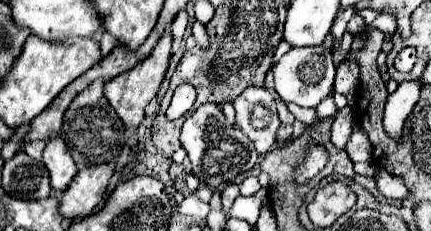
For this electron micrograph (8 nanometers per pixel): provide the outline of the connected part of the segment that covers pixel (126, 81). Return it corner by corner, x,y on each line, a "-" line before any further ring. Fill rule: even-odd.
164,33
160,37
160,41
156,43
156,47
152,49
152,55
148,55
148,59
144,63
140,63
140,67
134,67
132,71
124,71
124,75
116,75
116,79
106,81
104,95
126,127
138,127
142,123
144,109
160,91
160,85
164,81
164,75
166,75
166,69
170,63
170,55
172,55
170,47
172,47
172,35

